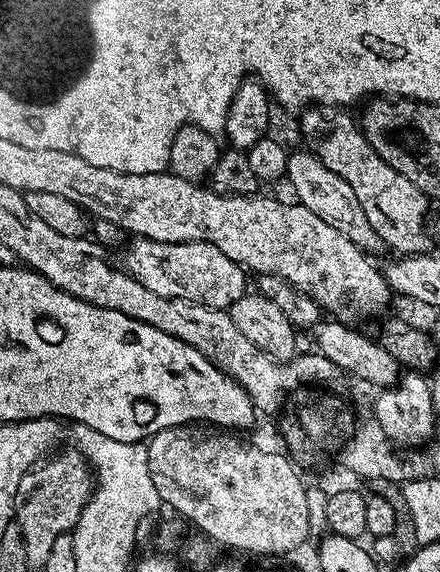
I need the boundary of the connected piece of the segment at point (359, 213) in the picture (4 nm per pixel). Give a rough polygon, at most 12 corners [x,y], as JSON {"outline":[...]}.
{"outline":[[290,152],[294,198],[360,249],[382,248],[351,183]]}

